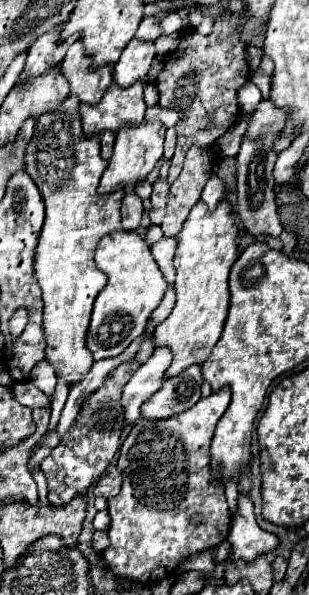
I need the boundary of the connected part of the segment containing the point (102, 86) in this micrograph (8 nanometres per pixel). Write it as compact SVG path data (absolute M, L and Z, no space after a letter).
M79 40L69 46L61 68L71 84L71 94L87 104L97 104L113 82L111 66L103 66L103 70L91 70L91 58L83 54L83 44Z

